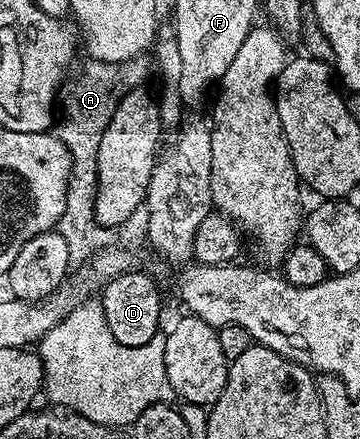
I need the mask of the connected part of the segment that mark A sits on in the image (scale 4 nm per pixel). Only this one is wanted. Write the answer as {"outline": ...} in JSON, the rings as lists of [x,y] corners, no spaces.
{"outline":[[[88,59],[87,64],[80,70],[79,74],[72,79],[66,79],[58,89],[58,101],[63,106],[63,120],[58,121],[55,128],[55,134],[67,146],[68,152],[72,158],[72,172],[69,175],[67,198],[65,199],[64,212],[60,216],[57,223],[56,231],[67,243],[68,262],[72,269],[80,269],[88,264],[94,256],[105,251],[113,243],[114,231],[102,224],[94,218],[94,202],[98,192],[98,156],[99,145],[103,138],[103,133],[111,120],[115,106],[127,95],[131,90],[142,87],[146,82],[149,74],[151,76],[153,66],[152,63],[136,64],[134,60],[115,62],[97,61]]]}

